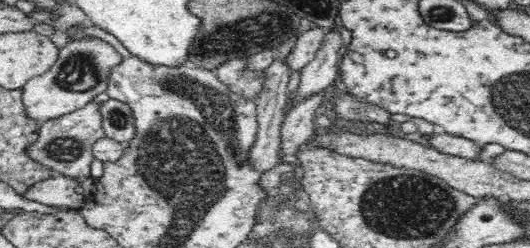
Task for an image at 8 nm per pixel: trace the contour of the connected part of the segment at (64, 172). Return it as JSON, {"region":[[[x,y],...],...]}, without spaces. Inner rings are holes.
{"region":[[[91,101],[83,108],[45,121],[40,125],[37,138],[24,148],[24,153],[41,166],[47,166],[47,169],[55,171],[57,176],[75,179],[90,177],[90,164],[95,159],[92,153],[93,143],[105,137],[98,109],[100,104]]]}

